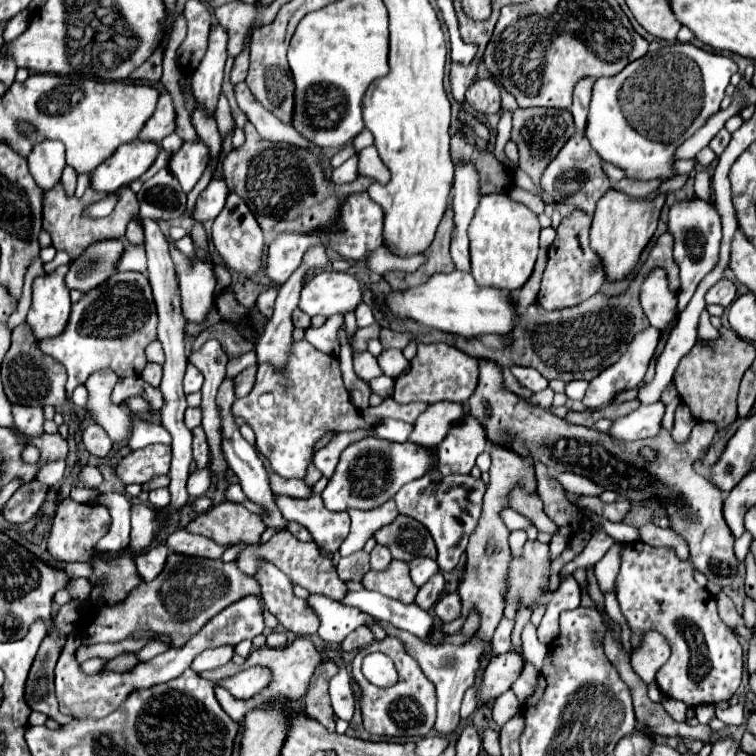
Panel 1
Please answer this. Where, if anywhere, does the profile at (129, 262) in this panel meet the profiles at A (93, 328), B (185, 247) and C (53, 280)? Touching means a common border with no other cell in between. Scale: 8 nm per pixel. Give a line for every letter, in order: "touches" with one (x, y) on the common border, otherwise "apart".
A: touches (132, 271)
B: apart
C: apart

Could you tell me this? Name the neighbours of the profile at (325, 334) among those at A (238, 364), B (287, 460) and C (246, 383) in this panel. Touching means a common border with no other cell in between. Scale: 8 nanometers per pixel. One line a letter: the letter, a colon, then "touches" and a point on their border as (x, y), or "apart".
A: apart
B: touches (319, 349)
C: apart

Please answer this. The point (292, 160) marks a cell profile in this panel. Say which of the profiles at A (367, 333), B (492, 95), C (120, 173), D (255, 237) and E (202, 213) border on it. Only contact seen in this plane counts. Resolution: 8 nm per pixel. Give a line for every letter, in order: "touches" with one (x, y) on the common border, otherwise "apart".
A: apart
B: apart
C: apart
D: touches (253, 215)
E: touches (225, 183)

